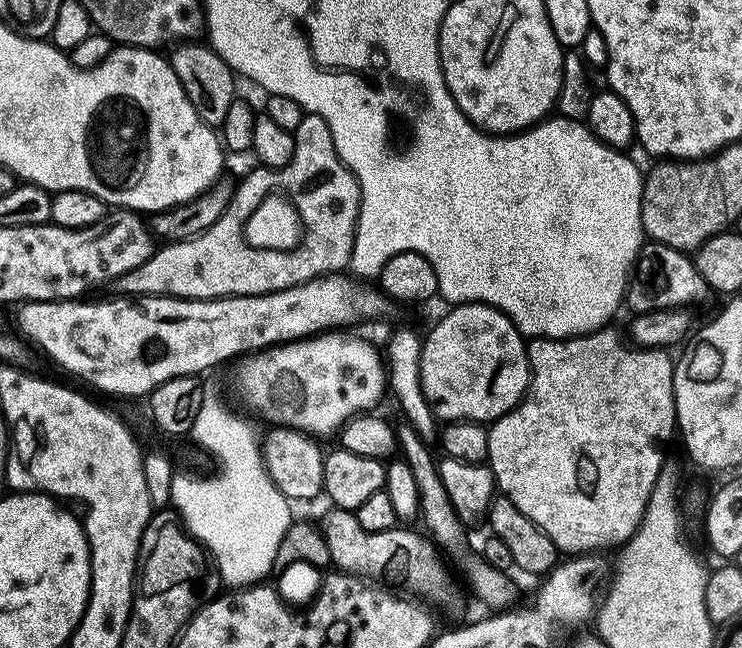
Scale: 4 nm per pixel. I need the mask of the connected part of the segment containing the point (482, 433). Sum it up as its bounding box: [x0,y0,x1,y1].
[442,326,678,557]

